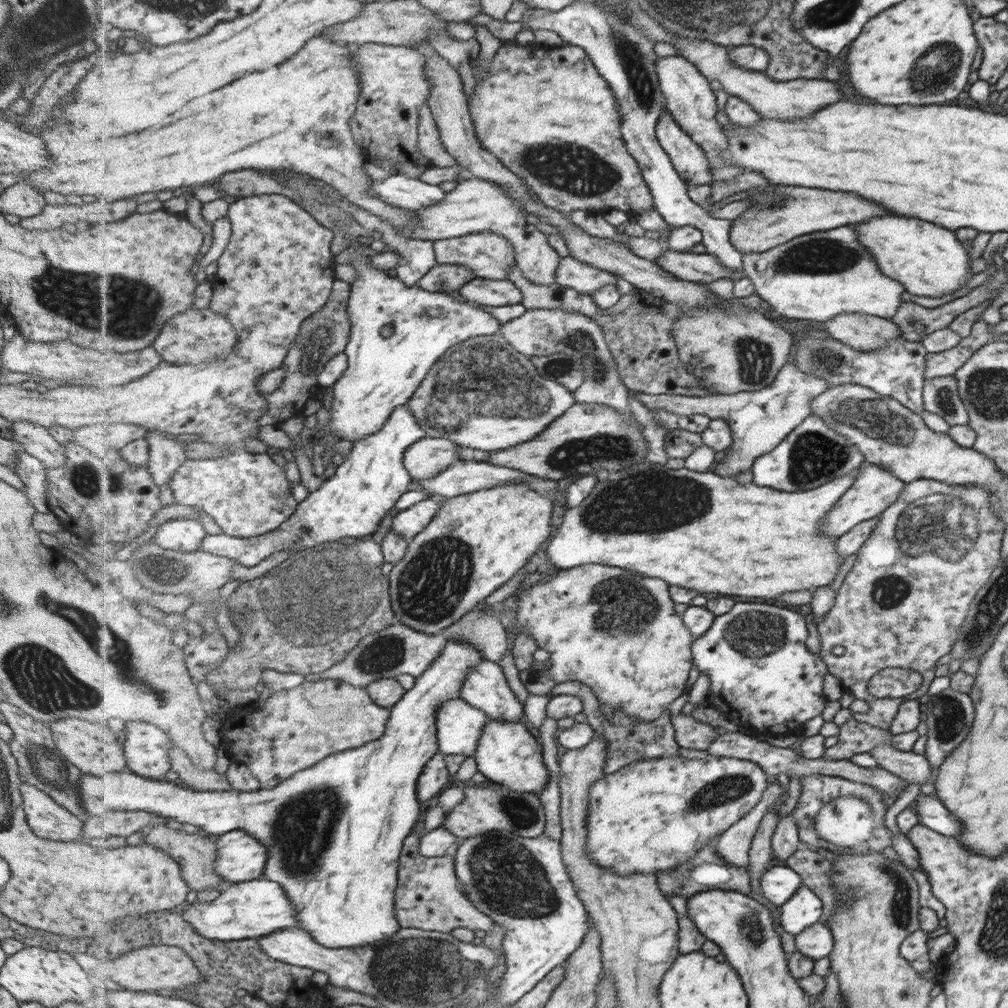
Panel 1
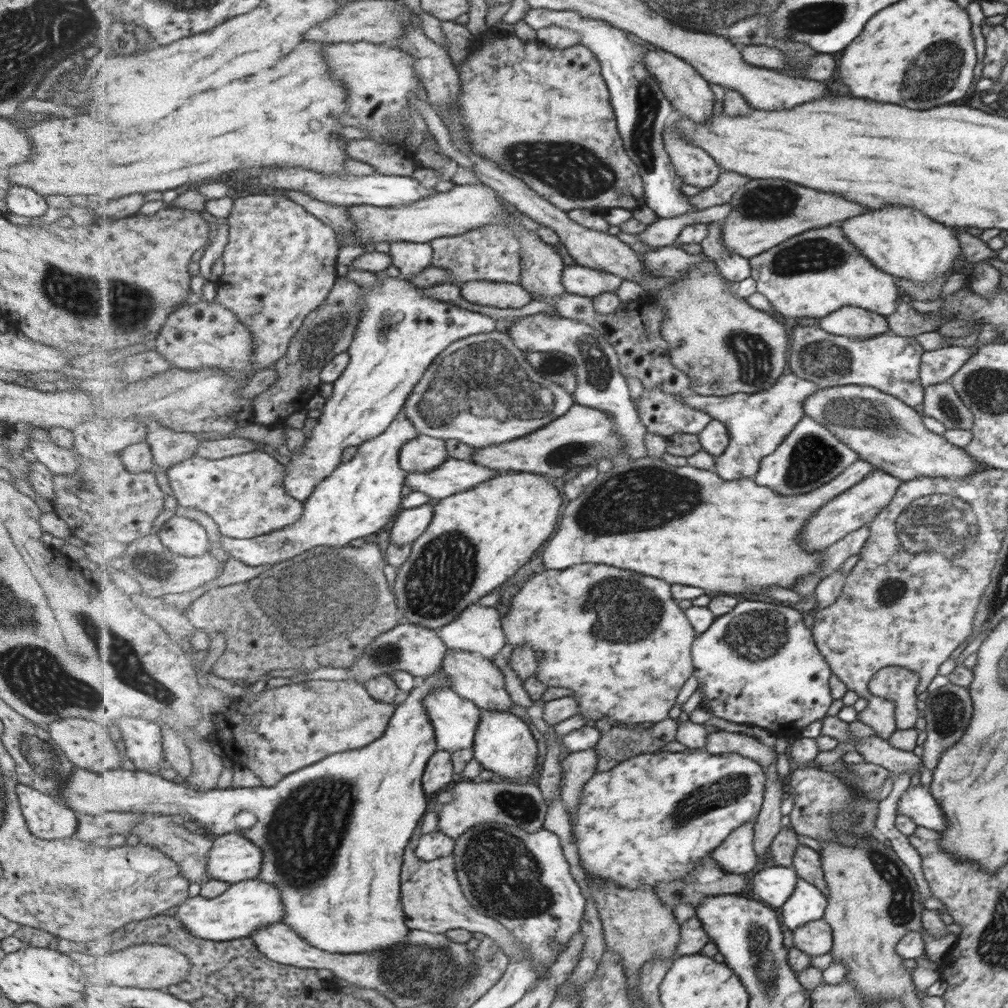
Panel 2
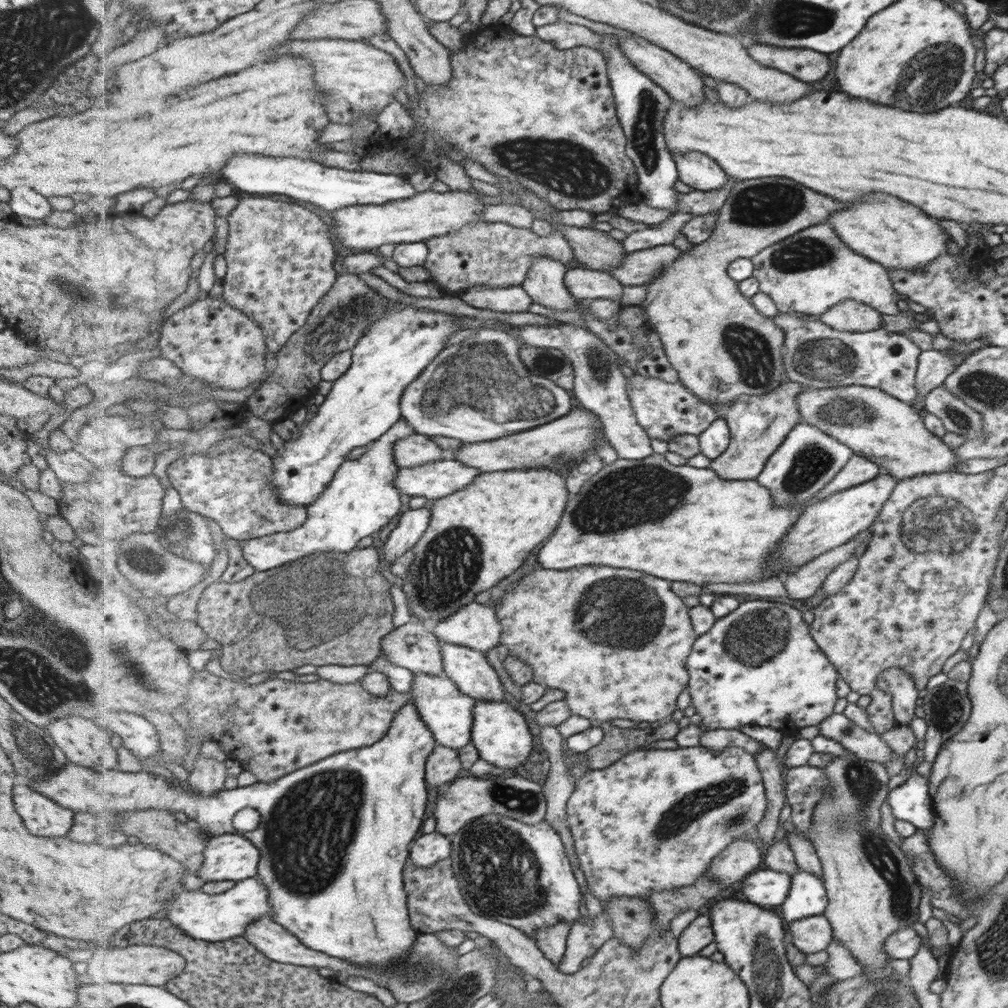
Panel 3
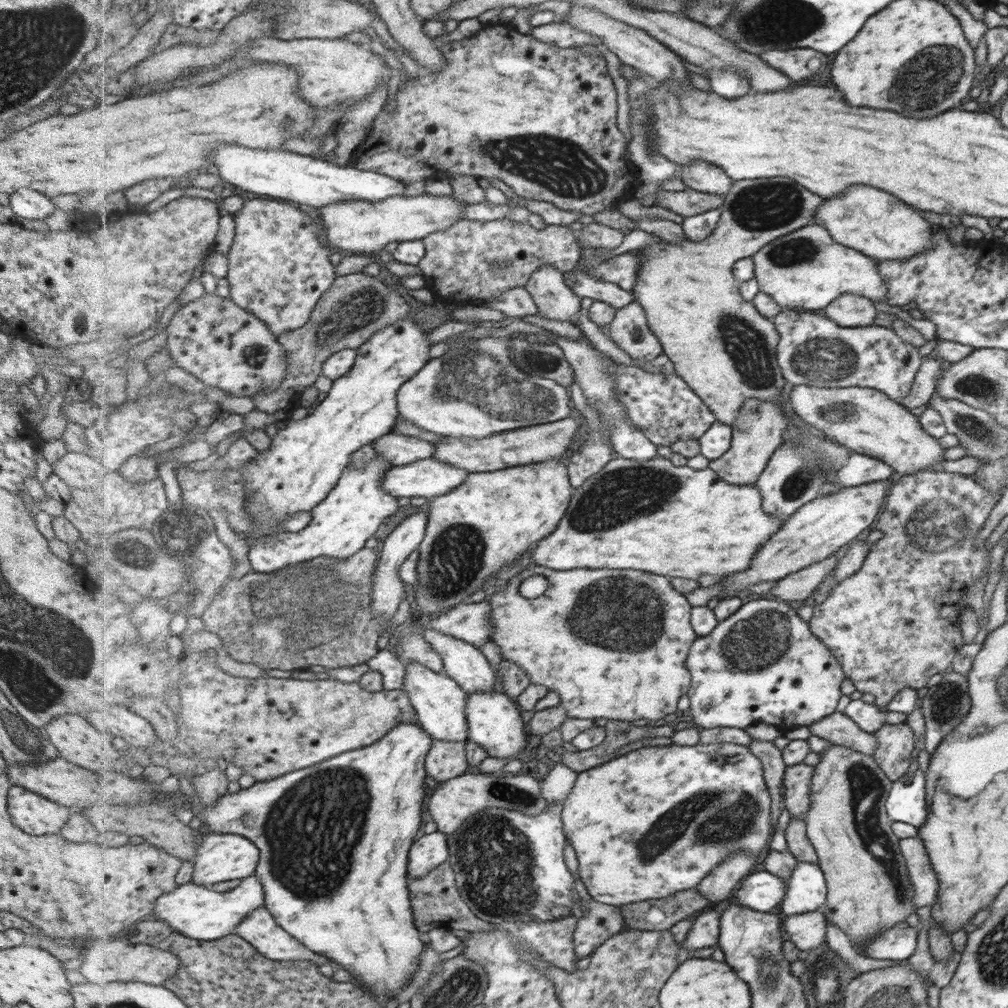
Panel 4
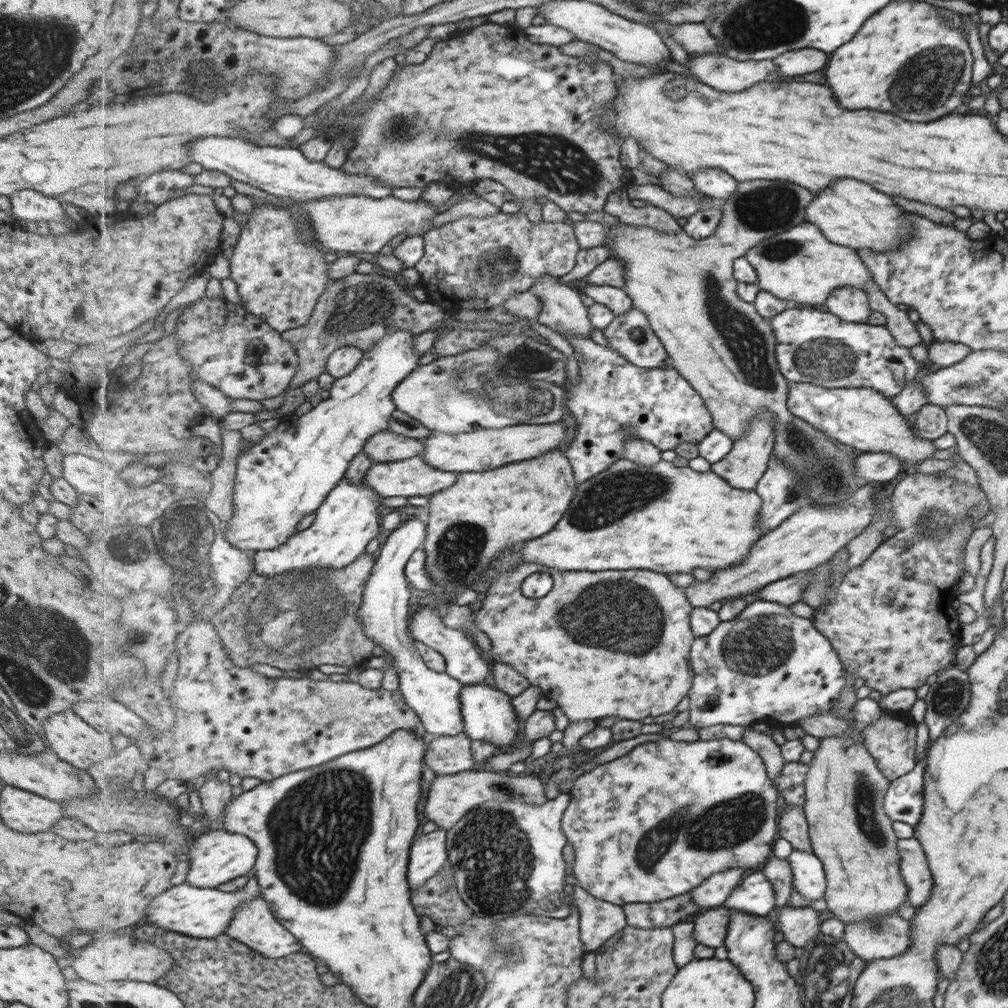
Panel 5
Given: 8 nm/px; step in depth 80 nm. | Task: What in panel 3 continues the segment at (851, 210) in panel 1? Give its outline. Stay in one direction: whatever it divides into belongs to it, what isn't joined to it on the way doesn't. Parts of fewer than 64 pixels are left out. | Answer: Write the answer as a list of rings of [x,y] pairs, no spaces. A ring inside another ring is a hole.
[[[781,177],[741,181],[731,190],[727,203],[720,210],[717,227],[711,238],[693,246],[691,251],[683,252],[681,259],[677,259],[646,285],[648,293],[642,306],[648,322],[663,337],[667,356],[689,391],[711,406],[719,406],[736,401],[741,395],[767,394],[783,382],[784,333],[771,317],[763,316],[751,304],[751,299],[740,291],[739,282],[730,277],[728,268],[733,260],[753,259],[763,249],[779,243],[779,240],[787,239],[805,228],[825,223],[831,212],[843,206],[845,204],[839,204],[837,200]]]

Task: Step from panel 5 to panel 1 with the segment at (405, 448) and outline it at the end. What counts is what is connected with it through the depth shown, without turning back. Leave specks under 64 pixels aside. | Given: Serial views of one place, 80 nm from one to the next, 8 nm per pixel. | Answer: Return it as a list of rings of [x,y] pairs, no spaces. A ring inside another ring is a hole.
[[[427,436],[421,439],[406,452],[404,463],[411,479],[419,480],[433,479],[439,473],[447,471],[452,464],[459,462],[460,444],[448,438]]]

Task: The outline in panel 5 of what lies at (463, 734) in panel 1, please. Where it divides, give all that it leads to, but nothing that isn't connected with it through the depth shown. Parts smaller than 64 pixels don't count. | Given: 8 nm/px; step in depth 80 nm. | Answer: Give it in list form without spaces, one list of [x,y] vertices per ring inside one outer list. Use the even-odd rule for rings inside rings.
[[[421,516],[409,519],[400,524],[395,530],[382,539],[379,560],[376,560],[375,568],[368,580],[366,591],[363,594],[362,604],[360,605],[359,620],[364,624],[364,631],[367,636],[372,638],[385,652],[392,657],[393,668],[399,674],[400,690],[410,708],[413,708],[420,716],[420,719],[427,729],[427,733],[435,736],[457,736],[465,730],[464,714],[462,713],[461,689],[463,684],[455,677],[451,677],[446,671],[432,670],[421,653],[414,645],[415,639],[407,636],[407,626],[409,624],[409,602],[411,602],[411,590],[409,590],[410,581],[406,577],[406,566],[411,555],[419,548],[422,548],[426,542],[428,525],[423,522]]]

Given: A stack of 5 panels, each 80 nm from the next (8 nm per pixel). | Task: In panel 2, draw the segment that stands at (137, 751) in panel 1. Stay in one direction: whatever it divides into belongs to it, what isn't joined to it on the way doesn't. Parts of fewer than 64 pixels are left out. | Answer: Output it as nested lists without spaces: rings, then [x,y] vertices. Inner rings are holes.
[[[121,718],[121,745],[128,765],[156,774],[163,756],[163,734],[159,724],[143,718]]]

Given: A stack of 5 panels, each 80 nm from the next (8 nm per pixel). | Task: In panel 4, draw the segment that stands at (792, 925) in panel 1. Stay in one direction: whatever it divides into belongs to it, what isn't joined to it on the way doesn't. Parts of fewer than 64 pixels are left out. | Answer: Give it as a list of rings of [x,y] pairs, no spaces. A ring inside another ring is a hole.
[[[797,860],[791,876],[789,876],[785,883],[786,891],[779,906],[784,916],[824,909],[826,902],[825,876],[817,863],[814,861],[799,862]]]

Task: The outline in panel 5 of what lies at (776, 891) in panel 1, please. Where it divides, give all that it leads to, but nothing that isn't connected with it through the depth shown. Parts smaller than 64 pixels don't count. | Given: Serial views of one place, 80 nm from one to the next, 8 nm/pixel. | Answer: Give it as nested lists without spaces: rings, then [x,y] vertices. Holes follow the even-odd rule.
[[[763,871],[751,873],[738,883],[724,906],[735,911],[764,916],[774,906],[774,890]]]

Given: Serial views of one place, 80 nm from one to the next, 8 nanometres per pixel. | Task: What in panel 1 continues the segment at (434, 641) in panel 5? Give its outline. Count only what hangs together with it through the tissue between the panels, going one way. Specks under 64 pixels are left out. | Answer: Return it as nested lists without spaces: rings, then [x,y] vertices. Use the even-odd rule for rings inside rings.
[[[487,660],[467,675],[459,696],[491,719],[517,723],[526,714],[525,705],[511,690],[501,666]]]

